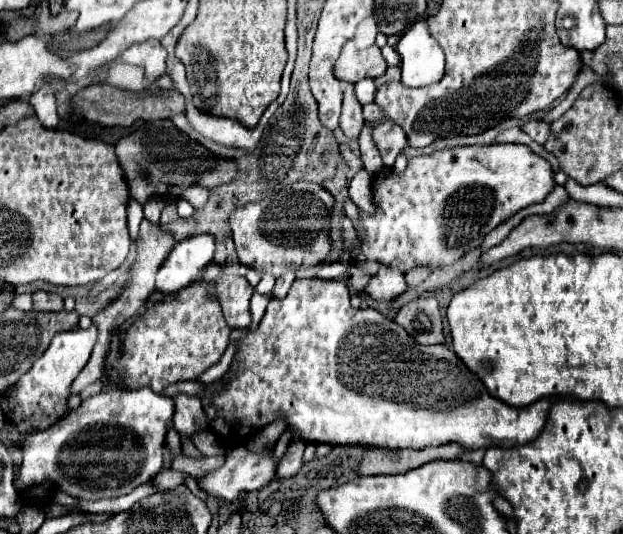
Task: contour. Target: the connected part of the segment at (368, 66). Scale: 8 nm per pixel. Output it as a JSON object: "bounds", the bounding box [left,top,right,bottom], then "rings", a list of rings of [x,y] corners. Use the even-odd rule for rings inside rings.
{"bounds":[336,41,388,83],"rings":[[[348,41],[336,65],[336,77],[348,83],[358,83],[366,77],[378,79],[386,73],[386,69],[388,63],[384,61],[378,45],[372,45],[368,49],[354,49],[354,41]]]}

